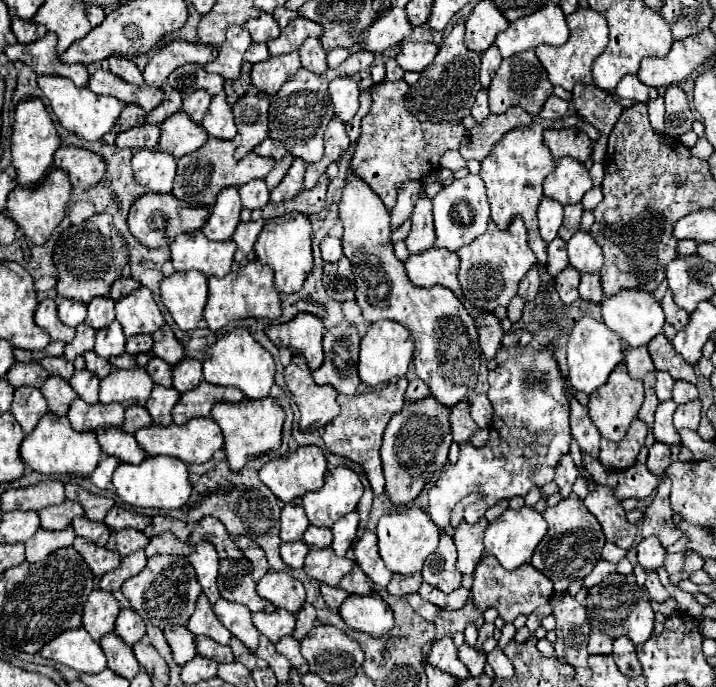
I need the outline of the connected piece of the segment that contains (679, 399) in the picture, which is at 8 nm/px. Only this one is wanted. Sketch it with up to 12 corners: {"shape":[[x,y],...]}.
{"shape":[[682,379],[674,383],[672,399],[680,405],[698,397],[698,391]]}

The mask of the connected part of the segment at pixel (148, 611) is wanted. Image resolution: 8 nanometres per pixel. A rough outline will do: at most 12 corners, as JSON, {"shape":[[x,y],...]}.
{"shape":[[156,555],[124,597],[156,627],[186,625],[202,587],[180,555]]}

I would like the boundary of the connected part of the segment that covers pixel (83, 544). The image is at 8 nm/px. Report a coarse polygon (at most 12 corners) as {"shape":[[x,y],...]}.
{"shape":[[80,537],[74,549],[90,565],[92,573],[104,573],[120,565],[120,555],[96,547]]}

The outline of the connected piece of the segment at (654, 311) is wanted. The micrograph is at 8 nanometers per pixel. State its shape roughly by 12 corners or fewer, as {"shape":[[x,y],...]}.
{"shape":[[618,291],[600,313],[630,347],[644,347],[666,323],[646,291]]}

